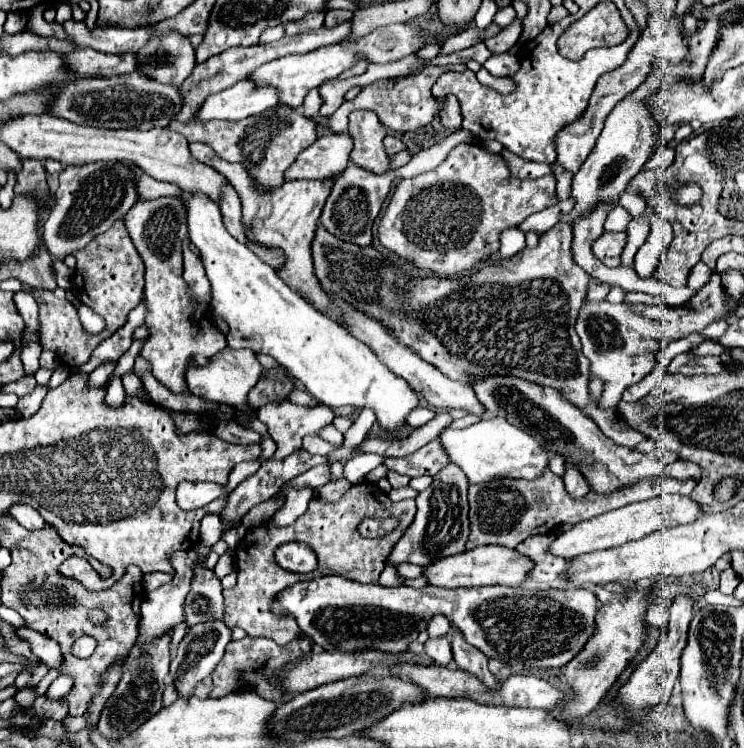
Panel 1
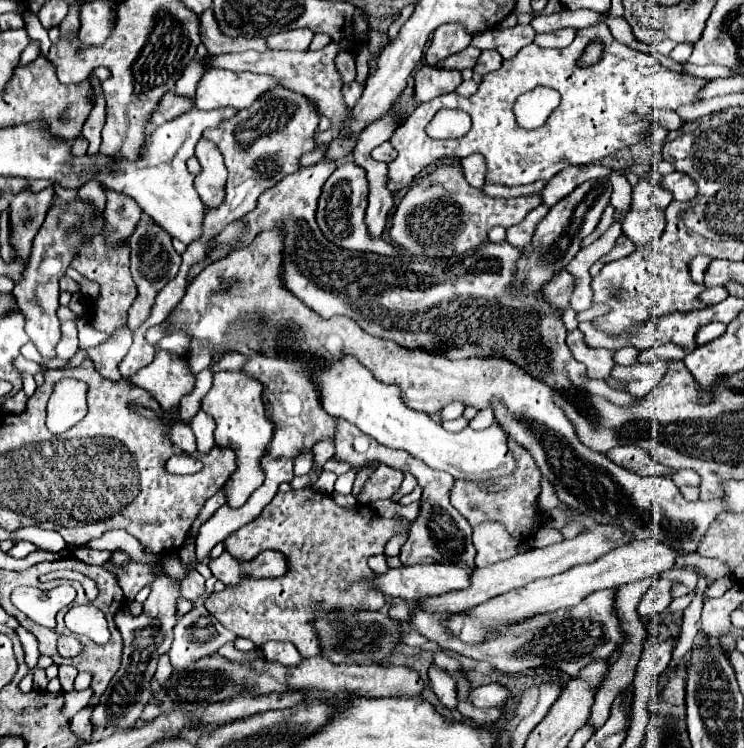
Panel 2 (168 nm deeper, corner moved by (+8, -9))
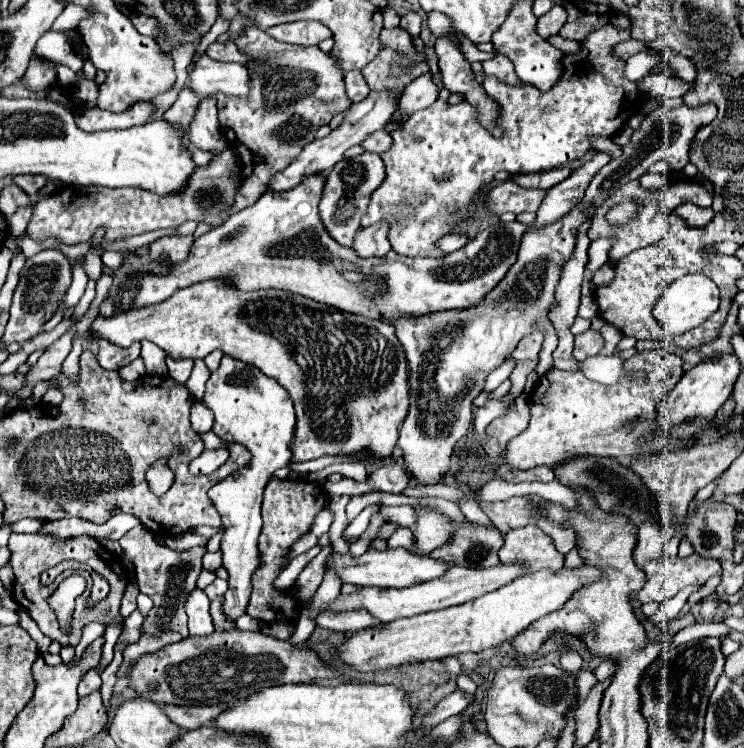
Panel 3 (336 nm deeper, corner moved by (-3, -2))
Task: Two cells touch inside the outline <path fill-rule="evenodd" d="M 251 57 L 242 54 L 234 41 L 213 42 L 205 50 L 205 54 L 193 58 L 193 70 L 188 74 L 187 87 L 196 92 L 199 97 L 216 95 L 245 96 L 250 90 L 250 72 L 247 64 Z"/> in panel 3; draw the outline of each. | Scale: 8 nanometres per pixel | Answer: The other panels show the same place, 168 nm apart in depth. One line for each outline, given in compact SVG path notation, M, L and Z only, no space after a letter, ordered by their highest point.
M230 39L223 43L216 41L209 44L209 48L205 50L205 54L207 54L209 58L218 62L247 65L251 61L251 57L249 55L242 54L234 41L231 41Z
M207 54L193 58L193 70L188 74L187 87L199 97L216 95L245 96L250 90L250 72L247 65L215 61Z

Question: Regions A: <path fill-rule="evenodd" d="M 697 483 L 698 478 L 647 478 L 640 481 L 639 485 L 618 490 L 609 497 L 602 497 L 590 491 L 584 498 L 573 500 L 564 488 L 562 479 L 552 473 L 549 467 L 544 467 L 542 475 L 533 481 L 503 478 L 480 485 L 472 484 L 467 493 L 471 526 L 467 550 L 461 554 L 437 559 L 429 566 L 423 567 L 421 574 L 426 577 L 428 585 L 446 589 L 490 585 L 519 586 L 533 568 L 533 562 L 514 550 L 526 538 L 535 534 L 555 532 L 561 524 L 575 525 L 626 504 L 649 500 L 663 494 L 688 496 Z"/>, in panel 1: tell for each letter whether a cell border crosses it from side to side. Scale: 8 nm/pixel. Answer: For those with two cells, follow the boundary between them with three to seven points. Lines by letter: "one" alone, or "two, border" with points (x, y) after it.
A: two, border (467, 549), (482, 544), (497, 544), (513, 549)

